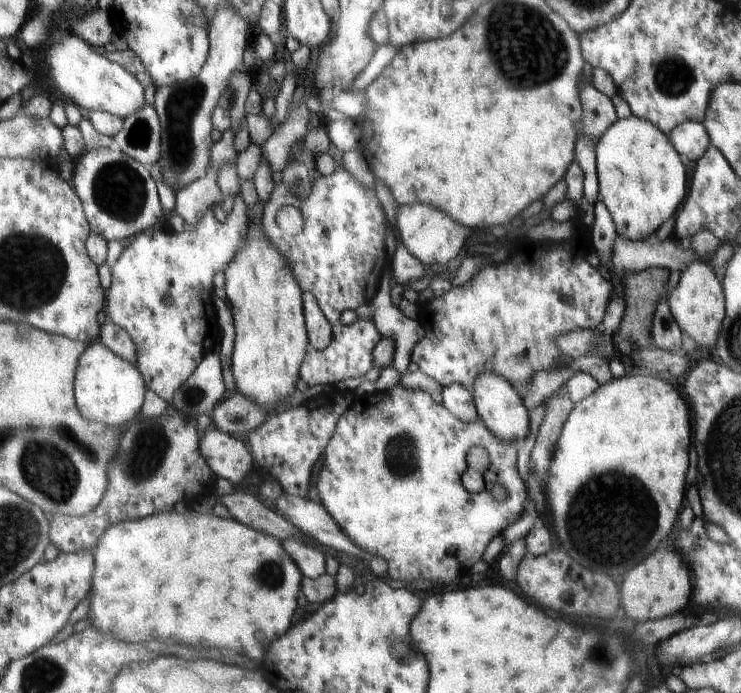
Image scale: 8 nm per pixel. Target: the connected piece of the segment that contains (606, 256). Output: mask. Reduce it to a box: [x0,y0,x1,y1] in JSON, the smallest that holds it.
[591,194,618,264]

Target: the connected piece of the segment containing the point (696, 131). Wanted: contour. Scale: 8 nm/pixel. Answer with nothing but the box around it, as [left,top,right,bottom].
[670,121,710,165]

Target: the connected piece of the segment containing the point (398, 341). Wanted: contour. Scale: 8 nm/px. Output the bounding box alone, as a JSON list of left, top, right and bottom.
[370,275,424,374]

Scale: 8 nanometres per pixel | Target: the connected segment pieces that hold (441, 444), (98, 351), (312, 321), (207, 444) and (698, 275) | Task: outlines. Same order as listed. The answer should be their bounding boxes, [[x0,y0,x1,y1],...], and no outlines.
[[316,385,526,582],[77,340,148,429],[304,292,333,350],[201,429,252,487],[668,261,724,349]]

